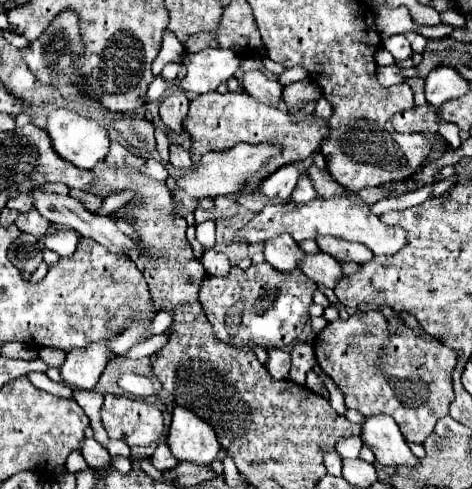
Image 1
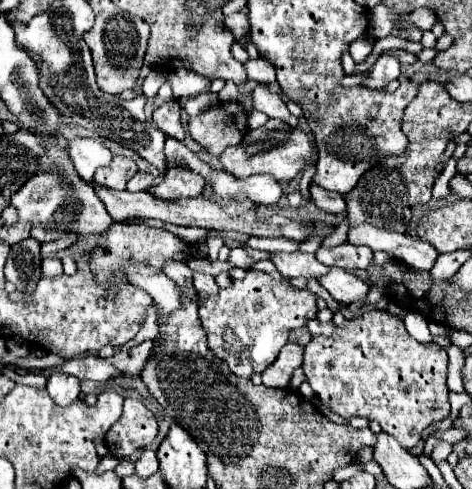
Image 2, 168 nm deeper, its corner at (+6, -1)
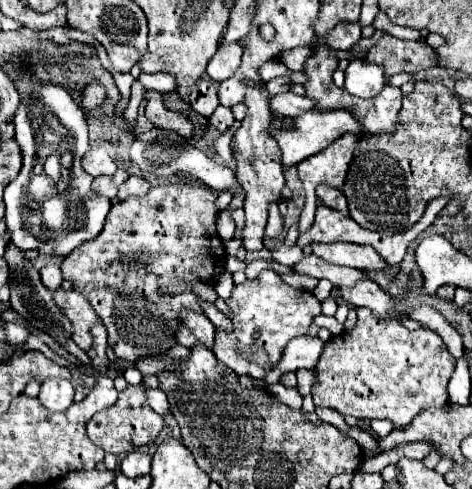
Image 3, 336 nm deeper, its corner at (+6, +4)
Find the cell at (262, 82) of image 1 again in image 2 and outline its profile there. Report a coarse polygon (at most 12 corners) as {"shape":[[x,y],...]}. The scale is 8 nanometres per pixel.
{"shape":[[266,85],[252,91],[254,109],[272,119],[282,119],[296,127],[290,115],[278,93]]}

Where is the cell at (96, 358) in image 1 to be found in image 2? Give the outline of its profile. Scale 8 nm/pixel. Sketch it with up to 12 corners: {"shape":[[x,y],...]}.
{"shape":[[56,371],[46,389],[58,405],[80,395],[80,379]]}

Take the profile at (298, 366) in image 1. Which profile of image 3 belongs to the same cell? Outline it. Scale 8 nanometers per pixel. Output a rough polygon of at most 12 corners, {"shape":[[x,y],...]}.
{"shape":[[298,370],[298,392],[308,396],[312,390],[312,370]]}

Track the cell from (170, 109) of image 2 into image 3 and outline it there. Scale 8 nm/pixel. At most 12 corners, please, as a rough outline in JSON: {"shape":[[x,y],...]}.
{"shape":[[146,90],[146,118],[158,128],[190,138],[194,128],[182,112],[162,104],[162,94]]}

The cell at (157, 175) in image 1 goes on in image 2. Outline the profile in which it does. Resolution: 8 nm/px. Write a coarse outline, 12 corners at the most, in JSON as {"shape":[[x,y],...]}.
{"shape":[[138,173],[128,181],[128,191],[144,191],[152,185],[152,173]]}

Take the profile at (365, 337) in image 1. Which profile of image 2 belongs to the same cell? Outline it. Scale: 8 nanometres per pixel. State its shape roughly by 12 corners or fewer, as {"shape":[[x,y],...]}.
{"shape":[[388,311],[312,337],[302,369],[404,449],[450,415],[446,351]]}

